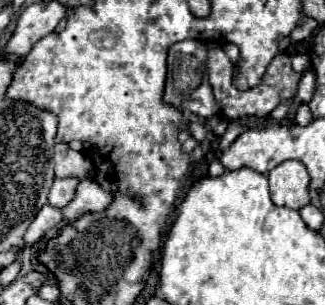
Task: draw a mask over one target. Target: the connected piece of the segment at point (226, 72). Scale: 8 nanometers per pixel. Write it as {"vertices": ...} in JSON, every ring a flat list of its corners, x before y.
{"vertices":[[223,48,209,50,209,58,207,58,209,84,211,84,211,88,213,88,213,96,215,96,217,104,219,104,221,114,223,114,225,118,229,118,229,120,239,120,239,118,243,118,243,116,257,116,257,118,269,116,281,102,293,100,293,96,295,96,295,92,297,92,297,84,299,84,299,80,301,80,301,74,297,74,297,72,291,68,291,58,289,58,287,54,281,54,281,52,271,60,271,64,269,64,267,72,265,72,261,84,255,86,253,90,247,90,247,92,241,92,241,90,237,90,237,88,233,86,233,82,231,82,231,66,233,66,233,62,227,60]]}

